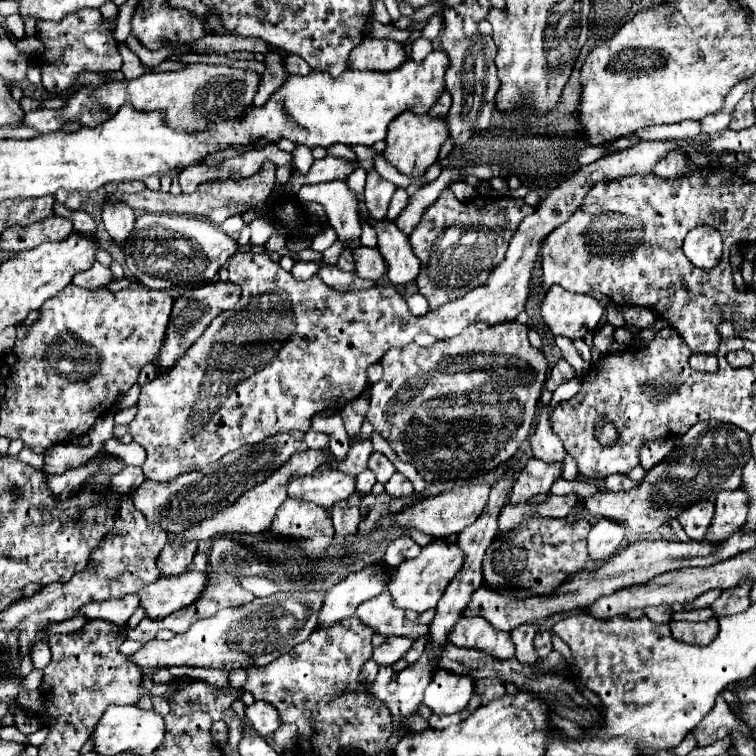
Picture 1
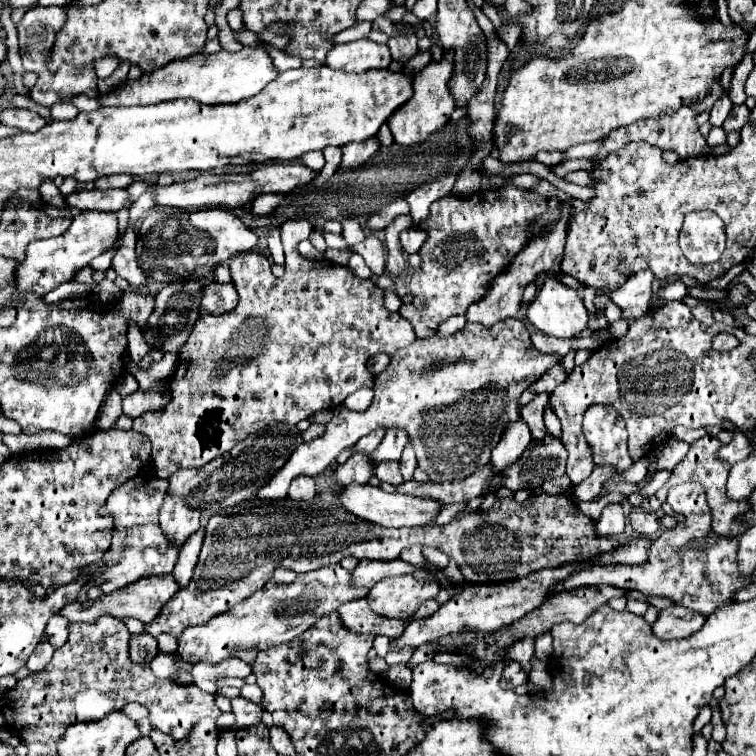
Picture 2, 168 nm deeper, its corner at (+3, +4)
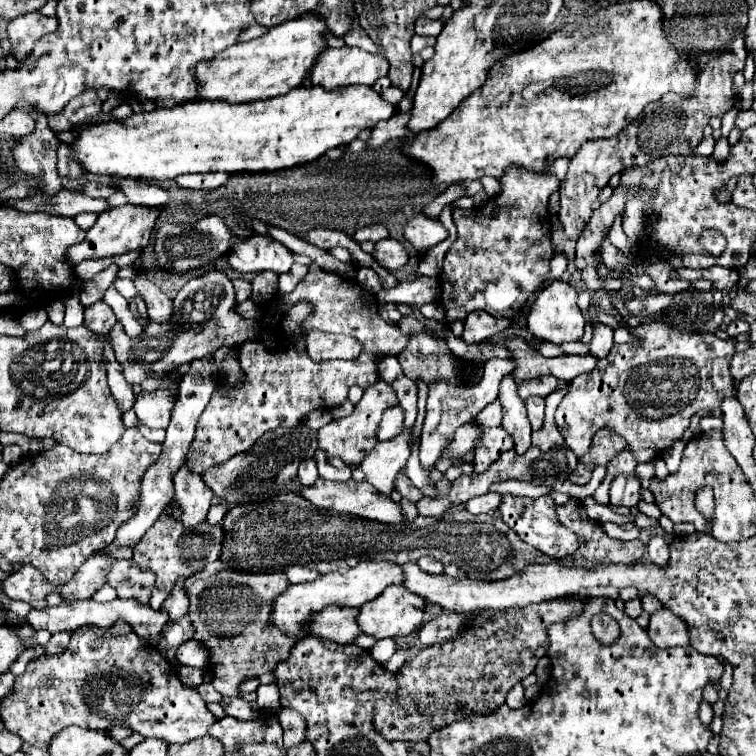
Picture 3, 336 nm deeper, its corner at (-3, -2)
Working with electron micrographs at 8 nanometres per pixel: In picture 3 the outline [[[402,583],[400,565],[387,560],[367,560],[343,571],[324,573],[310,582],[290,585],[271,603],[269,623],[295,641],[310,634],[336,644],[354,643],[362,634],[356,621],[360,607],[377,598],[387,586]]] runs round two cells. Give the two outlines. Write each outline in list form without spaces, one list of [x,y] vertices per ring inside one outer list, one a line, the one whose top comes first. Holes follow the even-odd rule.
[[[367,560],[343,571],[324,573],[310,582],[292,584],[271,603],[269,623],[282,634],[298,641],[309,634],[309,625],[315,614],[329,606],[352,607],[360,609],[365,603],[377,598],[387,586],[402,585],[403,575],[400,565],[387,560]]]
[[[329,606],[313,616],[309,625],[309,634],[320,636],[330,642],[354,643],[361,636],[356,617],[360,609],[352,607]]]

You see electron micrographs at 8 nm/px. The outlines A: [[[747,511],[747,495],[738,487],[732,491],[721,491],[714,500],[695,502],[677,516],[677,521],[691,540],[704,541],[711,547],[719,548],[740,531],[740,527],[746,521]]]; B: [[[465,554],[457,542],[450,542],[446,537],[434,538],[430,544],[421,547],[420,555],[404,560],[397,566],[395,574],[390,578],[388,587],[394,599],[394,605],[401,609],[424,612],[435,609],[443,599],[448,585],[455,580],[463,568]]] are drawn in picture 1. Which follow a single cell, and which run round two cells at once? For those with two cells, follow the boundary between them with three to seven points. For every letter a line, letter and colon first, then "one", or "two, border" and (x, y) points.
A: two, border (714, 500), (711, 521), (700, 538), (701, 540)
B: one

